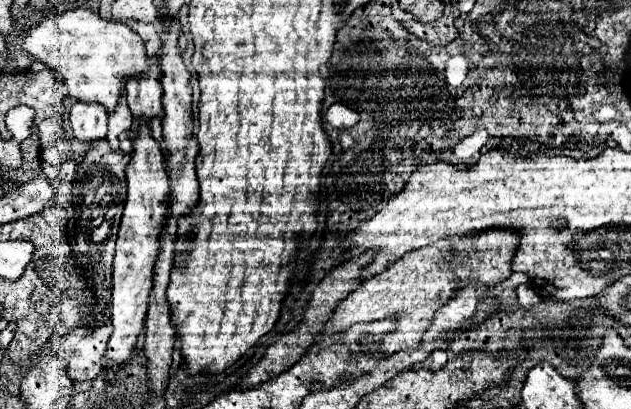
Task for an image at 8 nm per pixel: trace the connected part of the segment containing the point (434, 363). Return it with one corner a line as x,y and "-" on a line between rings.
433,351
425,361
423,361
423,367
427,367
429,371
439,371
443,369
443,365
447,363
448,356
445,351

